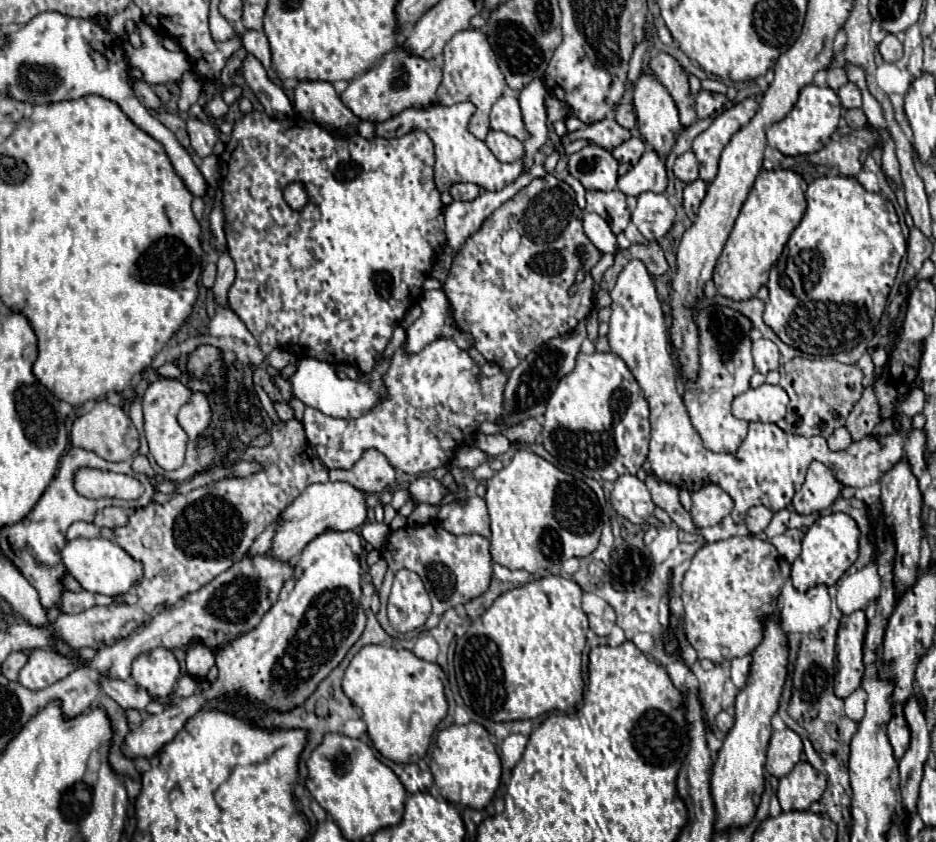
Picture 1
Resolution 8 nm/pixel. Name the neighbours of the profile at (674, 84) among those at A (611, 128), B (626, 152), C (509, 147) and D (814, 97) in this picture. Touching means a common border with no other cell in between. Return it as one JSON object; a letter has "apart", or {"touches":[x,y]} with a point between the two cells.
{"A":"apart","B":"apart","C":"apart","D":"apart"}

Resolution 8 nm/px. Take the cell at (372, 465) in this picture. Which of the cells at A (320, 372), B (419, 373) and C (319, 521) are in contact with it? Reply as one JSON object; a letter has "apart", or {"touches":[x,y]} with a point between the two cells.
{"A":"apart","B":{"touches":[378,451]},"C":{"touches":[353,485]}}

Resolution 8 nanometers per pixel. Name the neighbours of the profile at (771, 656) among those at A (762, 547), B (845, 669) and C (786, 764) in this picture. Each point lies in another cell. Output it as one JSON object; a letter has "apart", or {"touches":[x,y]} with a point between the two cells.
{"A":{"touches":[762,631]},"B":"apart","C":{"touches":[766,752]}}

